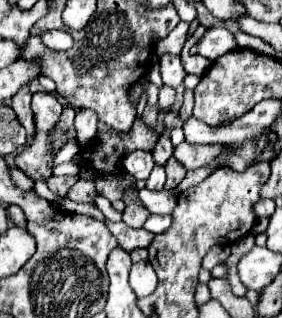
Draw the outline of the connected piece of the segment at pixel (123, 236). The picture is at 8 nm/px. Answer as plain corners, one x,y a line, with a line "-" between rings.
104,220
106,228
110,228
112,236
116,236
118,240
118,246
124,248
124,250
134,250
134,248
146,248
150,244
150,240
154,238
152,232
140,228
128,228
124,222
110,222
110,220

